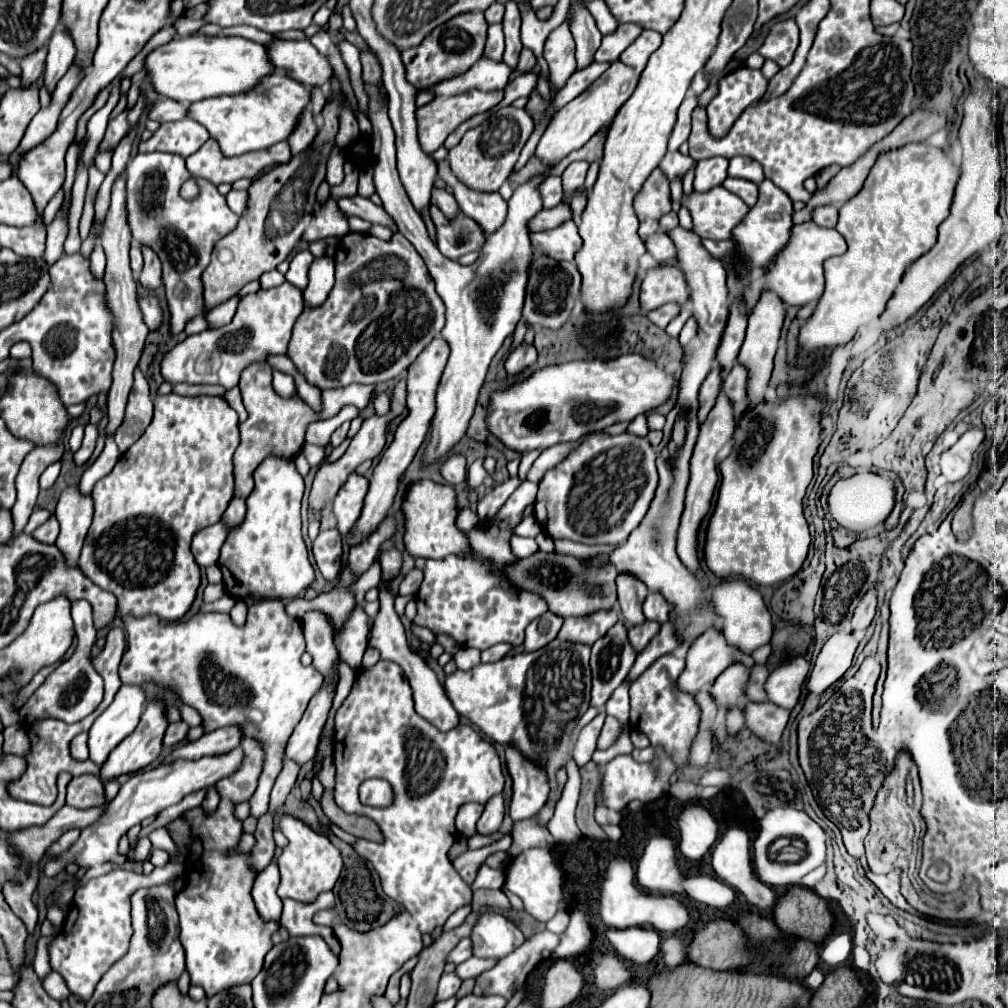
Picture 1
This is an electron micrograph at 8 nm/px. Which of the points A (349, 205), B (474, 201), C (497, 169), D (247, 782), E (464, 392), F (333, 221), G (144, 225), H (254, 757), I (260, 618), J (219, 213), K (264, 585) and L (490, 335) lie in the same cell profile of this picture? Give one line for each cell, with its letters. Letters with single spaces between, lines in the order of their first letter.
A
B
C
D H
E L
F
G J
I
K

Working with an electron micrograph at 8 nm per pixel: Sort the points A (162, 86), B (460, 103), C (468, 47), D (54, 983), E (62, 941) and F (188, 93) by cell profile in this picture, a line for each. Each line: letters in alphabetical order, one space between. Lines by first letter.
A F
B
C
D
E

